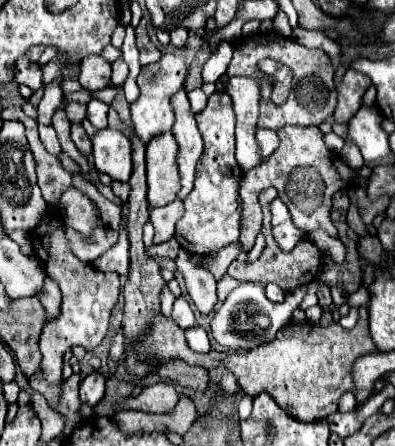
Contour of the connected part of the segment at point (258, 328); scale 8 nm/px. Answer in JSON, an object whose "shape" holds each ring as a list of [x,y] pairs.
{"shape":[[[243,282],[239,284],[229,296],[227,300],[221,304],[221,308],[215,312],[213,320],[211,320],[211,334],[213,338],[229,348],[231,352],[235,350],[251,350],[259,344],[271,342],[275,338],[275,334],[289,322],[293,310],[299,306],[299,302],[305,296],[305,286],[297,288],[293,292],[285,294],[285,300],[281,304],[275,304],[271,300],[267,300],[263,286],[261,284],[251,284],[251,282]]]}

